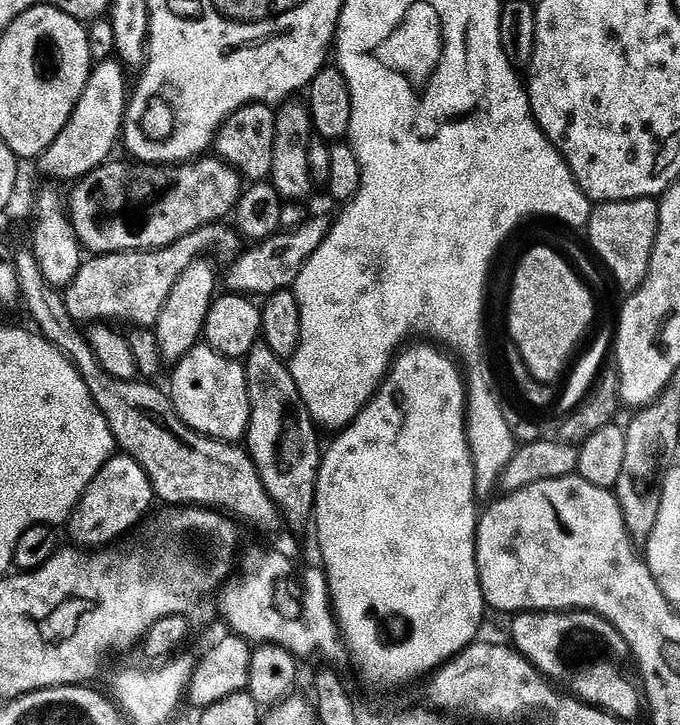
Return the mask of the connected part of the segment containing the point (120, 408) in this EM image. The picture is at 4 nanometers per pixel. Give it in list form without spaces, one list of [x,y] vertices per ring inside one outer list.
[[[31,249],[13,255],[18,274],[20,300],[36,322],[35,327],[79,370],[99,412],[106,418],[117,447],[134,457],[150,478],[153,495],[175,506],[216,506],[224,508],[254,524],[264,534],[276,534],[282,526],[280,510],[262,485],[257,468],[247,449],[231,441],[210,439],[186,426],[176,412],[171,397],[143,380],[114,378],[102,370],[85,333],[77,329],[61,291],[46,283]]]

